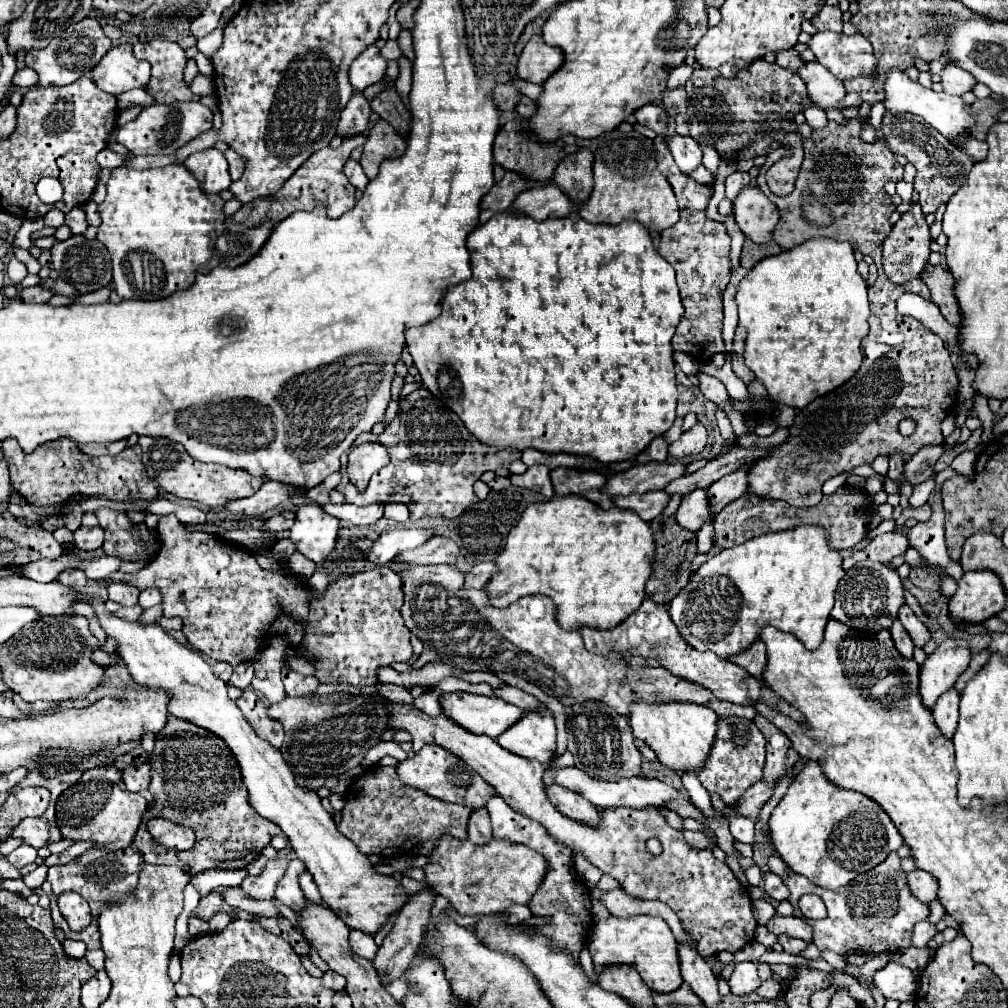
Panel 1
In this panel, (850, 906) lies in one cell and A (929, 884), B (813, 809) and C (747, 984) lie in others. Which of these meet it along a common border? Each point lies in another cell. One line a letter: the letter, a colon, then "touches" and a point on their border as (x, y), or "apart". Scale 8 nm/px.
A: touches (912, 893)
B: touches (841, 885)
C: apart

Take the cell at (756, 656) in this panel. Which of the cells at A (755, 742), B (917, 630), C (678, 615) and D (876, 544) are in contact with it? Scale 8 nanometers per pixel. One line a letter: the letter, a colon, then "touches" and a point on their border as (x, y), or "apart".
A: apart
B: apart
C: touches (744, 650)
D: apart

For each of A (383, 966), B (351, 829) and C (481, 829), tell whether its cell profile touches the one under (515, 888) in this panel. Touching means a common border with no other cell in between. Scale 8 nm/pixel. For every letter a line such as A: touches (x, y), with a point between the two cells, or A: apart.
A: touches (432, 889)
B: touches (452, 837)
C: touches (478, 844)

